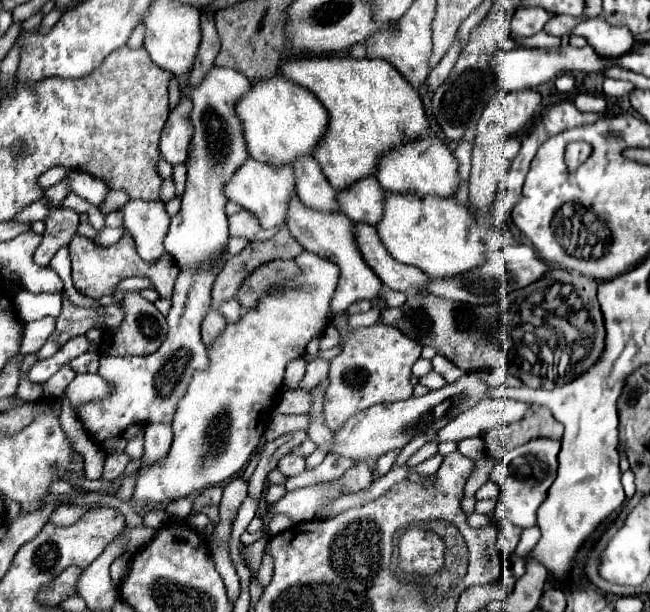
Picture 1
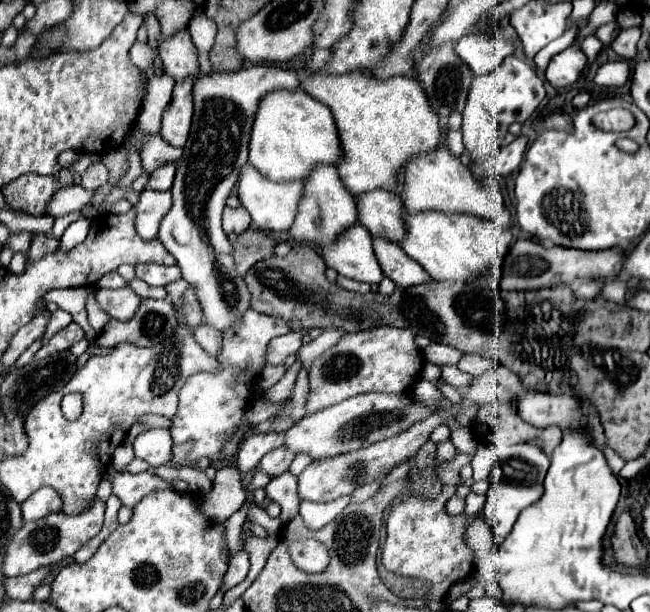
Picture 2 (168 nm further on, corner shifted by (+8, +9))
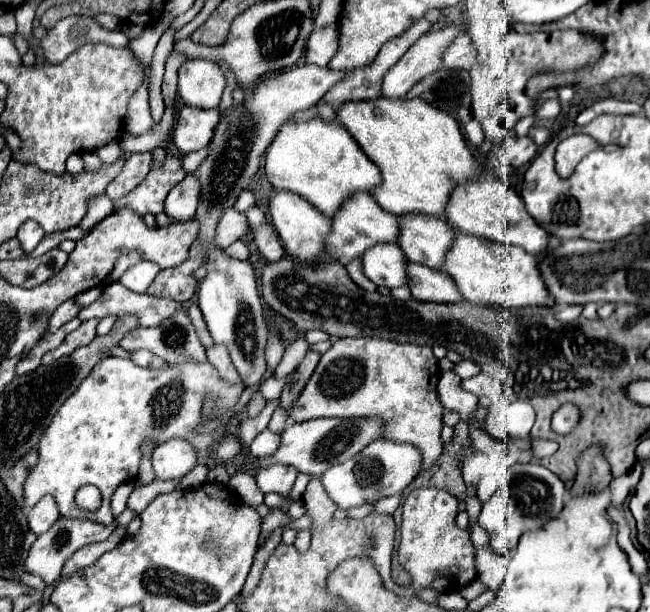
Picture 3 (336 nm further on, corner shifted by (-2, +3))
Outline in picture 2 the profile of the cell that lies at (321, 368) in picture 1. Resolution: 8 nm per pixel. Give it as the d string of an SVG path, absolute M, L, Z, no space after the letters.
M296 361L296 363L286 371L286 375L284 375L274 387L270 387L270 389L264 393L264 399L266 399L266 401L270 401L270 403L282 403L282 401L286 401L286 399L290 397L290 391L292 391L296 373L298 373L298 363L300 363L300 361Z

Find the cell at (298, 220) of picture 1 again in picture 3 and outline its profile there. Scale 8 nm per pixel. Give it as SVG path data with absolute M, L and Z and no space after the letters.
M384 243L374 245L362 255L364 275L378 287L400 287L406 285L406 257L398 245Z

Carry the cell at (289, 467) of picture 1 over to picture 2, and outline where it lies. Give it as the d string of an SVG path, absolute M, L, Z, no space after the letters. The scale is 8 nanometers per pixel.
M278 447L260 459L260 463L256 465L256 471L262 471L270 477L278 477L284 471L288 471L292 459L294 459L294 455L290 455L290 451L286 451L286 447Z

